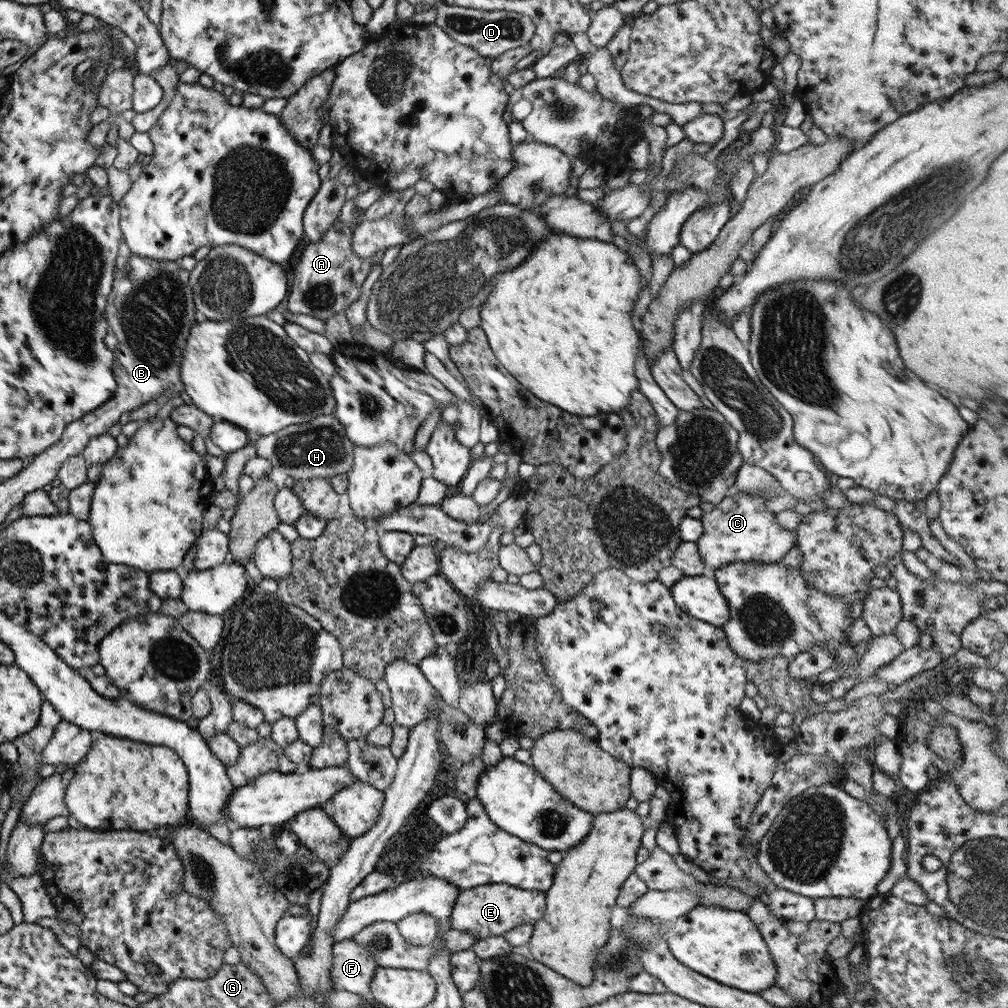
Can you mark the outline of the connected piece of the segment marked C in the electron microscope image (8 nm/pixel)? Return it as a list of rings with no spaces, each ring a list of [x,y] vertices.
[[[732,492],[719,501],[712,510],[703,512],[698,520],[702,534],[696,540],[700,560],[703,561],[705,574],[711,574],[721,565],[735,561],[756,563],[777,563],[794,545],[796,535],[783,530],[775,522],[775,514],[765,509],[765,496],[737,494]]]

